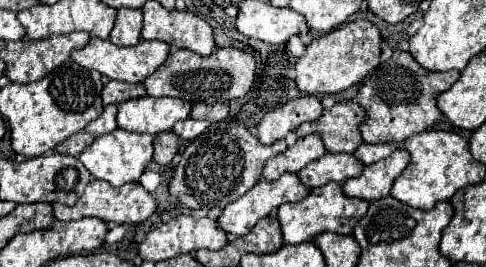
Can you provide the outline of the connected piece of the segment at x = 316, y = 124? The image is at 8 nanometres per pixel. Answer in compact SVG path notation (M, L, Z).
M355 100L337 102L333 108L323 110L319 120L305 122L295 128L297 138L319 134L327 152L355 152L363 142L359 124L365 120L363 108Z

